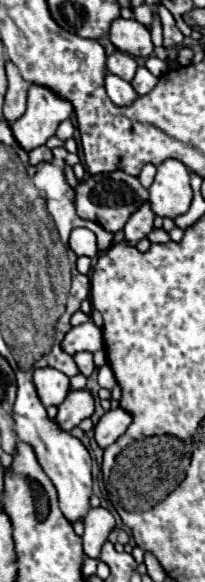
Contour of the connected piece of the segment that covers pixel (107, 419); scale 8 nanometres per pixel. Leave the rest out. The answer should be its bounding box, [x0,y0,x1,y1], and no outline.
[95,409,131,449]

